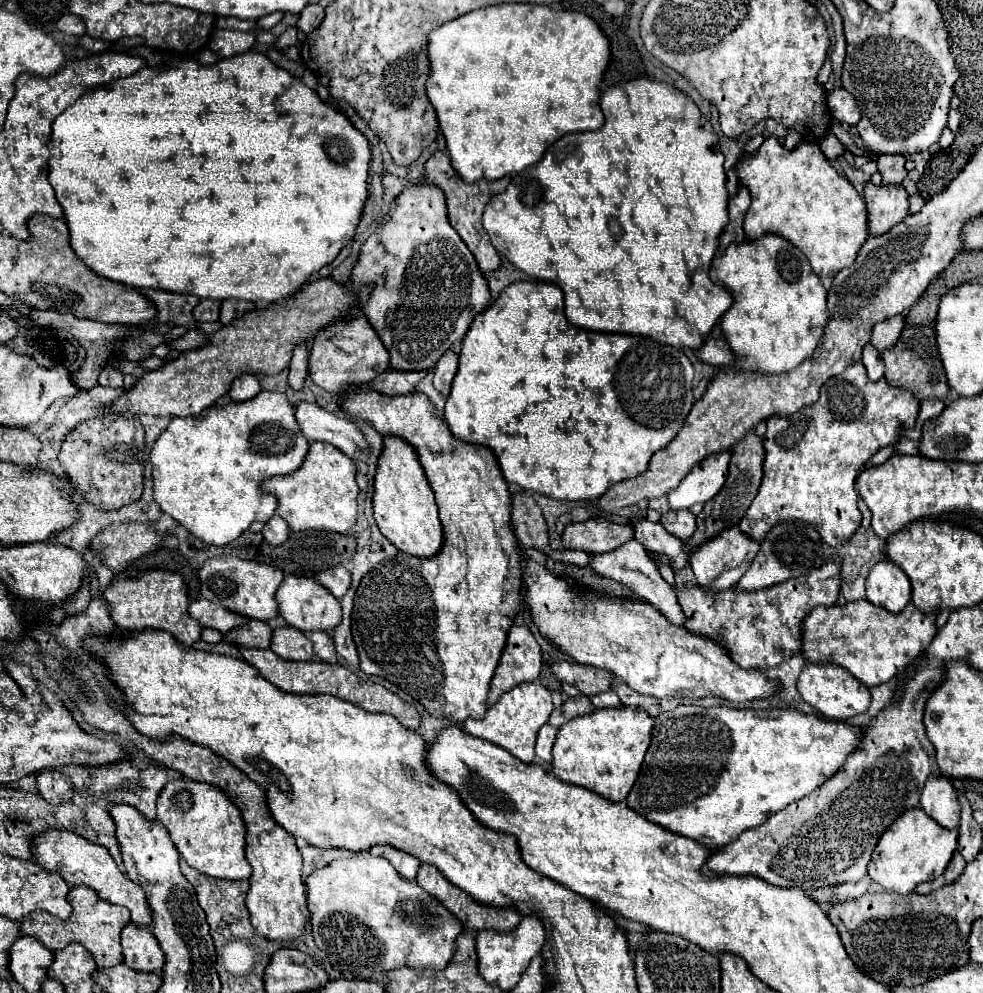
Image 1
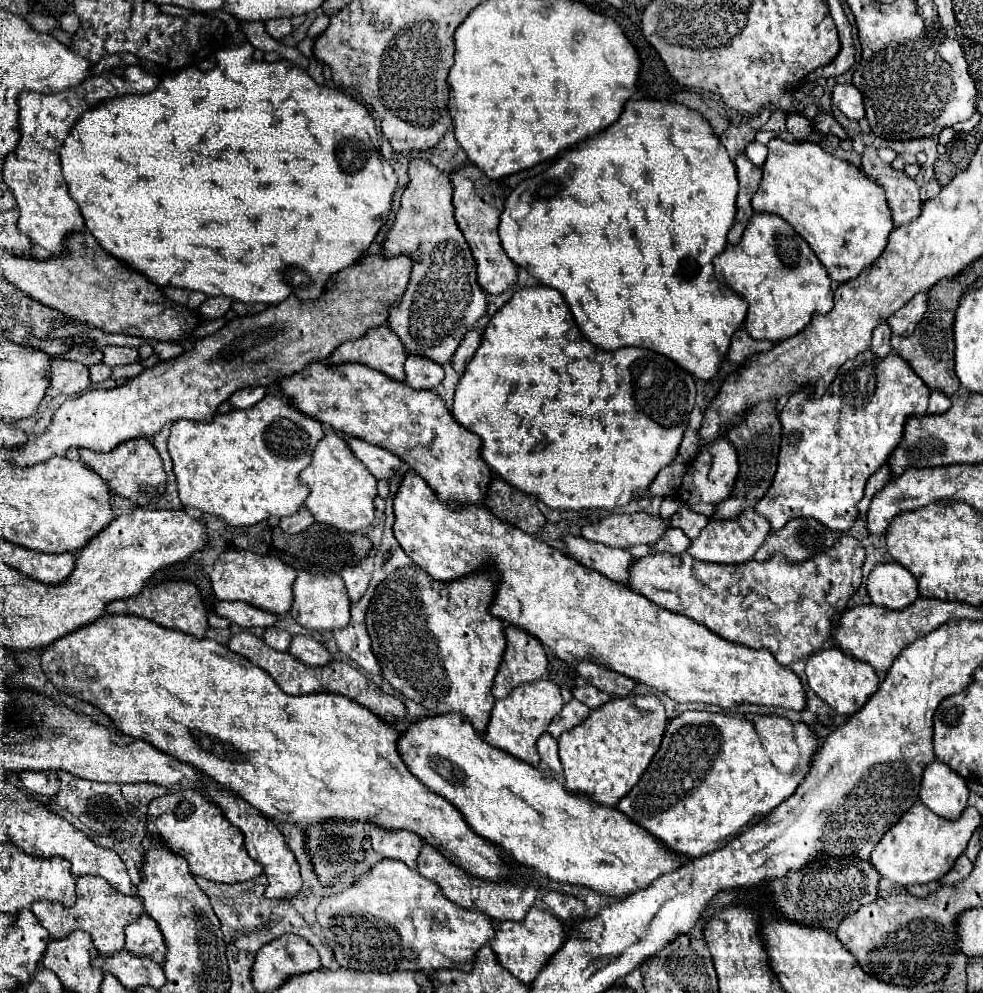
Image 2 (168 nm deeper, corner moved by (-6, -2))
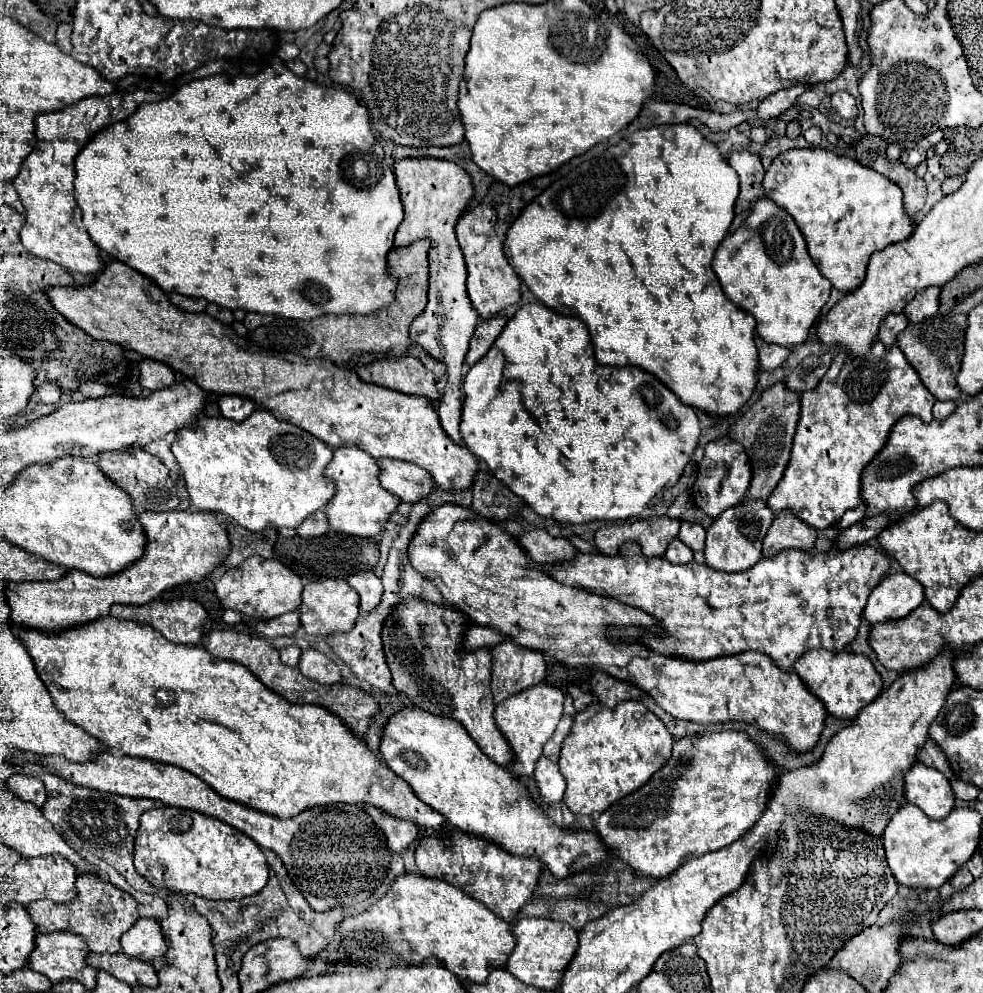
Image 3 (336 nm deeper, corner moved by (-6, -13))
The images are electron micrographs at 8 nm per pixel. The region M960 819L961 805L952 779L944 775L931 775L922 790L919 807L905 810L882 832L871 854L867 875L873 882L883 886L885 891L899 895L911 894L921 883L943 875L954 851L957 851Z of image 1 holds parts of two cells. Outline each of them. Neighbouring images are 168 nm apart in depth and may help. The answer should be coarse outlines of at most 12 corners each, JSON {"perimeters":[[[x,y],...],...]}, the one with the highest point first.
{"perimeters":[[[928,777],[919,807],[942,828],[958,829],[952,779]],[[921,807],[882,832],[867,875],[908,895],[943,875],[958,829]]]}

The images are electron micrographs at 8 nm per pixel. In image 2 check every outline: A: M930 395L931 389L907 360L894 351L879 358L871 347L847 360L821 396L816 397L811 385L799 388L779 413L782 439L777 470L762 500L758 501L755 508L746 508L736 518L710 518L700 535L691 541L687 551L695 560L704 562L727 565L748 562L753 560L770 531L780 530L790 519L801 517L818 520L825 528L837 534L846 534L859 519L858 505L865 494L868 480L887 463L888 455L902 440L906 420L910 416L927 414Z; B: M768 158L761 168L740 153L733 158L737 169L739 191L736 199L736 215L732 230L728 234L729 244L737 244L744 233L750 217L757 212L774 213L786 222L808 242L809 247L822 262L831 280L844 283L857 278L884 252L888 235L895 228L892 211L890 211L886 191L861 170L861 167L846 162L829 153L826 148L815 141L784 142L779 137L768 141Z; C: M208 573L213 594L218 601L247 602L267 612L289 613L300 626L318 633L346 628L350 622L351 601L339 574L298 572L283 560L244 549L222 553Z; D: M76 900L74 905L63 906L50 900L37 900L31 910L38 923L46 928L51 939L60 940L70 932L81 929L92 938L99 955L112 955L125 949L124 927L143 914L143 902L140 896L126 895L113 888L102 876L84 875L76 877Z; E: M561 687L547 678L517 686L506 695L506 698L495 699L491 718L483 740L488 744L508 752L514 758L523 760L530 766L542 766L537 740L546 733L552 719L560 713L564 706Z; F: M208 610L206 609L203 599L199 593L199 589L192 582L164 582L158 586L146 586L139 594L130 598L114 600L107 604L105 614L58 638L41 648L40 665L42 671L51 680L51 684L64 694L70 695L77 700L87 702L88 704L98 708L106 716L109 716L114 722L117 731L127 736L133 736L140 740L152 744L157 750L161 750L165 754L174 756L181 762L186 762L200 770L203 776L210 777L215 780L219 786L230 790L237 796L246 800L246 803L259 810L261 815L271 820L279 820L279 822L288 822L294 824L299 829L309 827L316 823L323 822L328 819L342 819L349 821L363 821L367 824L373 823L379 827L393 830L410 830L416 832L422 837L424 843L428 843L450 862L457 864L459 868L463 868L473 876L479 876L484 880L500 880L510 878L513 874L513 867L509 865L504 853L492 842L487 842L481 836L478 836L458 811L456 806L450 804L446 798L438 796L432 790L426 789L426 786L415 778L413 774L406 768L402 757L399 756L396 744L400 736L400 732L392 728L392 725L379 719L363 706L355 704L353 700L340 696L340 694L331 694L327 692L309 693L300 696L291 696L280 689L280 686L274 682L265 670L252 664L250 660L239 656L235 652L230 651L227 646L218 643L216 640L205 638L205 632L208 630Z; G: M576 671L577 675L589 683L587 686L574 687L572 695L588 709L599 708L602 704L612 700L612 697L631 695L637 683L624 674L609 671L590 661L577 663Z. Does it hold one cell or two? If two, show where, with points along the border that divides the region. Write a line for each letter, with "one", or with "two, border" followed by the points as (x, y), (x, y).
A: two, border (755, 508), (766, 518), (772, 529)
B: two, border (761, 169), (759, 183), (750, 201), (755, 212)
C: two, border (298, 572), (292, 584), (293, 598), (289, 613)
D: one
E: one
F: two, border (105, 613), (141, 615), (163, 627), (178, 629), (198, 638), (204, 638)
G: two, border (589, 683), (601, 689), (613, 696)

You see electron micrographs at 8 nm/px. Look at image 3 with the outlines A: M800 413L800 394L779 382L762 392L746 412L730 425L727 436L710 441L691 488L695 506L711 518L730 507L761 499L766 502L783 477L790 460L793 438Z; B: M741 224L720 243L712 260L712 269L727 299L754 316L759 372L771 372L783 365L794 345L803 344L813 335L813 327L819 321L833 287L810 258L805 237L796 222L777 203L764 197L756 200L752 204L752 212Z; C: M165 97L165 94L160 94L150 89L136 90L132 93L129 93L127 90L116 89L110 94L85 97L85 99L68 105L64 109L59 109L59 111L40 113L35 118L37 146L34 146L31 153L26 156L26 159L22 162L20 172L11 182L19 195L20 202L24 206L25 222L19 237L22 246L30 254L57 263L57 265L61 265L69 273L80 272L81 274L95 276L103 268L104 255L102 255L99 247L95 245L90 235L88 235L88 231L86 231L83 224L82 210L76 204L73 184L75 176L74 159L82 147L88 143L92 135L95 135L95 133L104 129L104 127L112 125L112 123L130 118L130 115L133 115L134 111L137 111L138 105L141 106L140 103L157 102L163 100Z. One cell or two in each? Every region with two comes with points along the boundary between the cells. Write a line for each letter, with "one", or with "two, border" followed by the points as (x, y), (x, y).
A: two, border (726, 437), (735, 440), (743, 448), (750, 467), (751, 476), (742, 502)
B: two, border (756, 335), (765, 342), (790, 348)
C: one

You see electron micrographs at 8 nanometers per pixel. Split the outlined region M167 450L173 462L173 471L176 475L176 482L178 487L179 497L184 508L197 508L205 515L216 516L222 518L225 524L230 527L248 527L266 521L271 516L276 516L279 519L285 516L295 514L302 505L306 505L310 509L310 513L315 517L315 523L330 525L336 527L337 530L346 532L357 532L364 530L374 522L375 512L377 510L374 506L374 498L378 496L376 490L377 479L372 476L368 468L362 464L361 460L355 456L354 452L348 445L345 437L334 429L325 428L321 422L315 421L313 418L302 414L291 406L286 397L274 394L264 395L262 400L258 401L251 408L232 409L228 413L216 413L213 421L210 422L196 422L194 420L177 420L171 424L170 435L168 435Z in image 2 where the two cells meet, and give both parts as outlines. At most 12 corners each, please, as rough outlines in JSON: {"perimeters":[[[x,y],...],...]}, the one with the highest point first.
{"perimeters":[[[286,397],[177,420],[184,508],[248,527],[295,514],[326,433]],[[326,428],[299,478],[315,523],[374,522],[377,479]]]}

